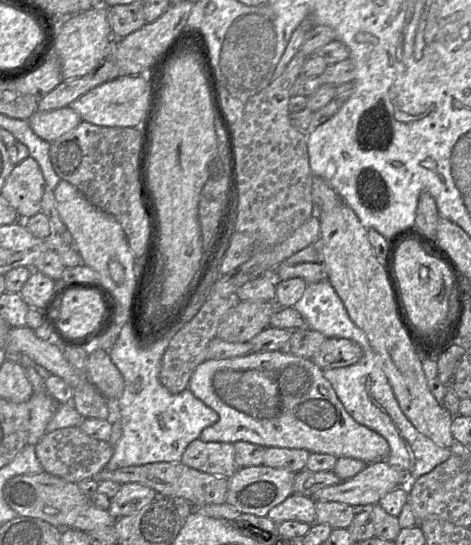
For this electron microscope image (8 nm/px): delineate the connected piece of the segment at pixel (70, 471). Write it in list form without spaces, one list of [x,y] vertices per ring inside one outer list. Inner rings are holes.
[[[67,427],[46,433],[35,446],[35,453],[45,472],[79,483],[95,479],[111,459],[114,447],[109,442],[88,436],[79,427]]]

